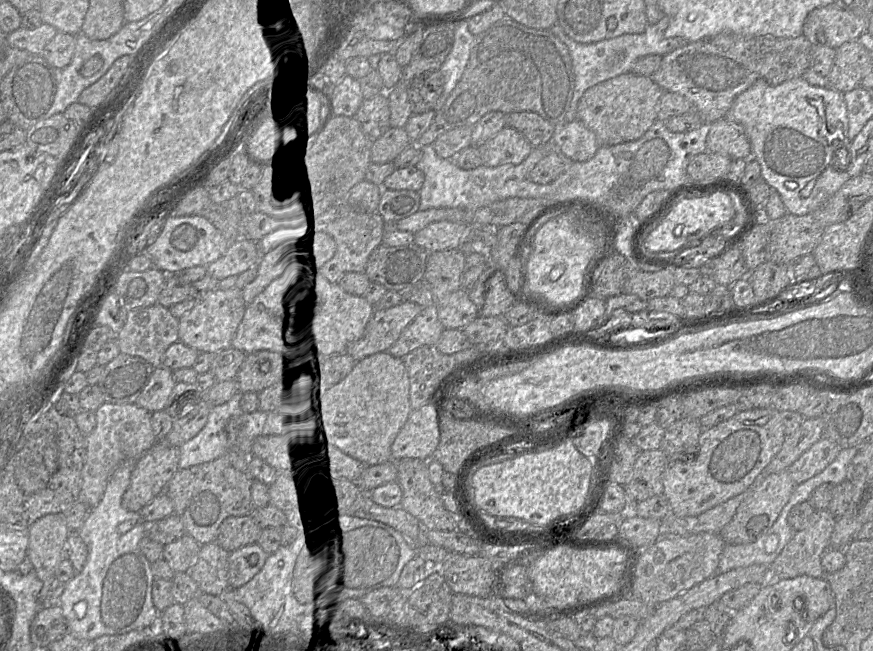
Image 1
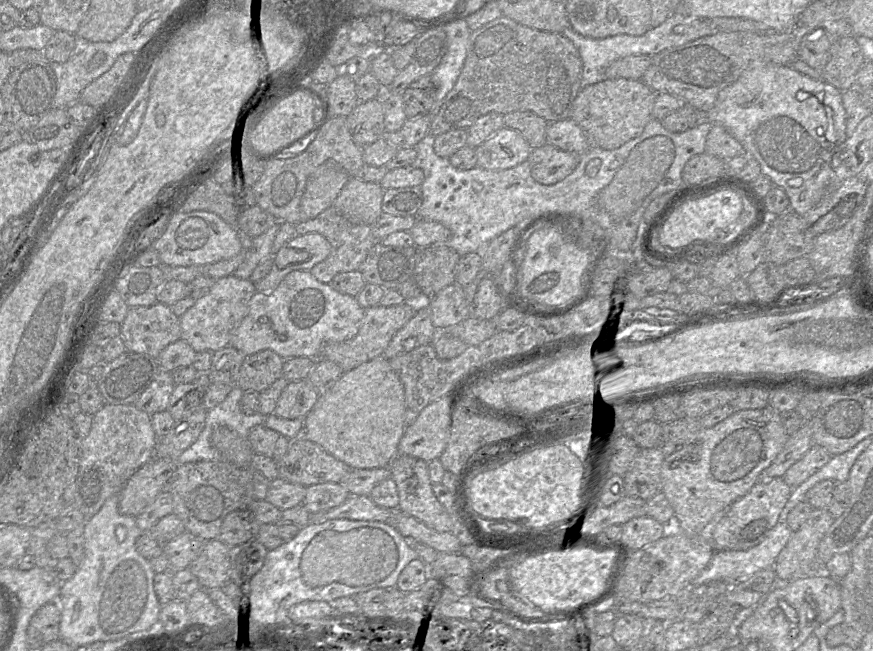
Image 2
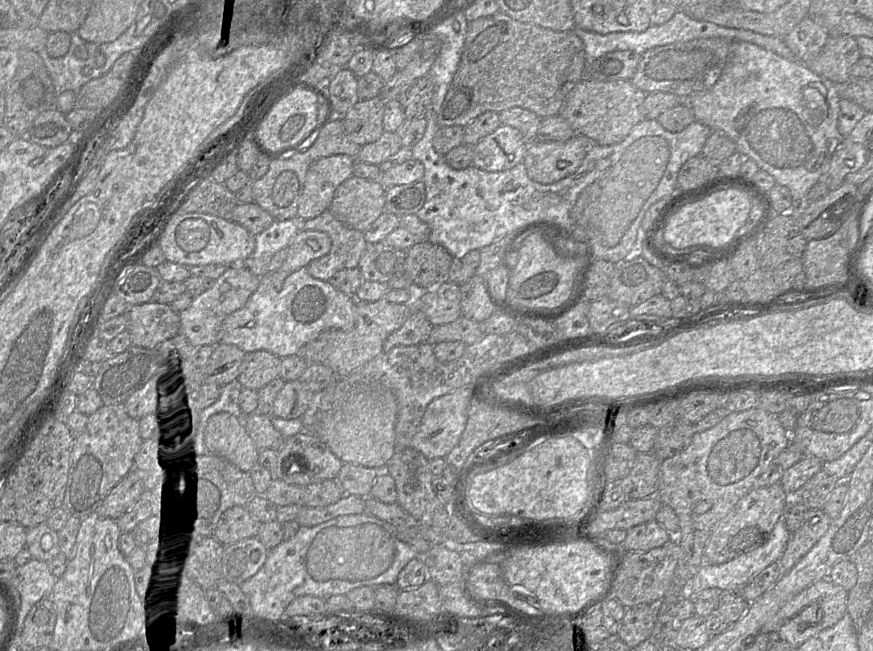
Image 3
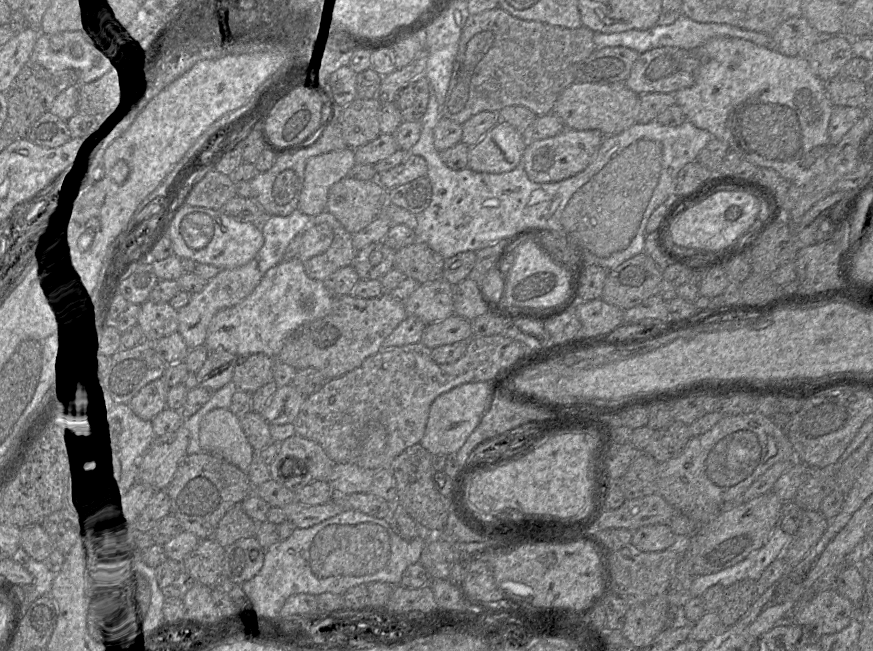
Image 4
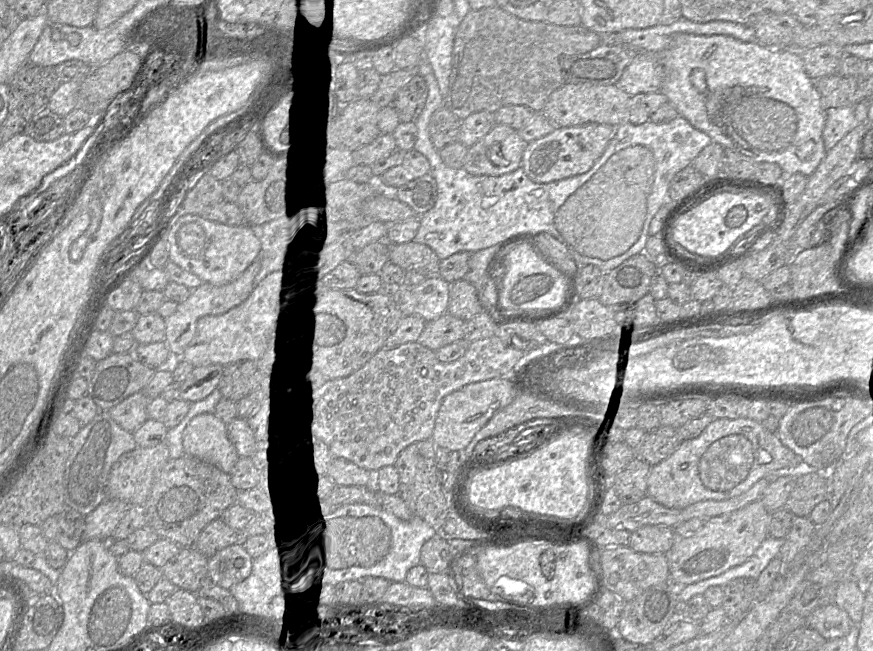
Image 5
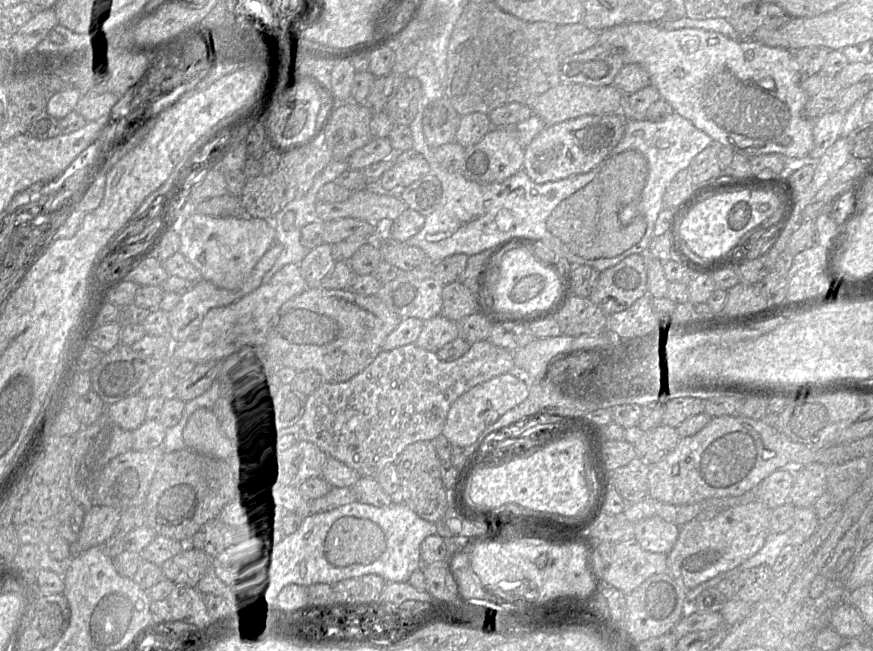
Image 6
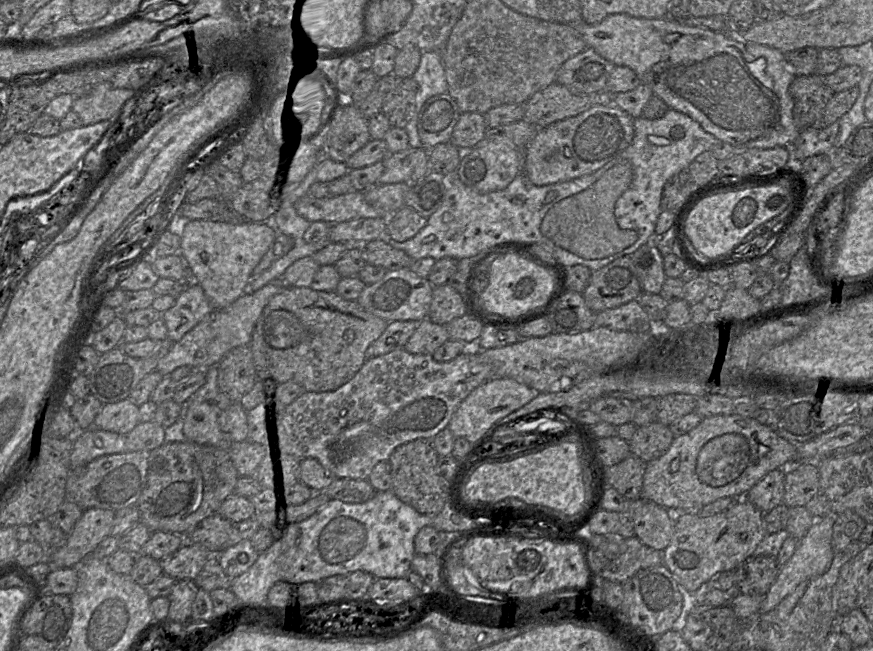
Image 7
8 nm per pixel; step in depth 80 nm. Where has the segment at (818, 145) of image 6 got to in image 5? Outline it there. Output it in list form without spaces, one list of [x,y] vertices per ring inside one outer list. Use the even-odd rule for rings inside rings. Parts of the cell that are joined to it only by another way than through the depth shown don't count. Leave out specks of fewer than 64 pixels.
[[[854,106],[826,110],[826,122],[822,133],[826,150],[831,150],[856,126]]]

